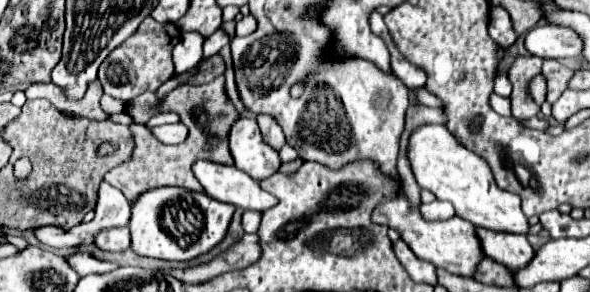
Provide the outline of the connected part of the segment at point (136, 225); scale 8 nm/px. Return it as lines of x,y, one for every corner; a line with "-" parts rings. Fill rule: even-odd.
185,188
149,190
131,204
131,248
137,256
145,258
189,262
213,250
227,236
233,212
235,206

